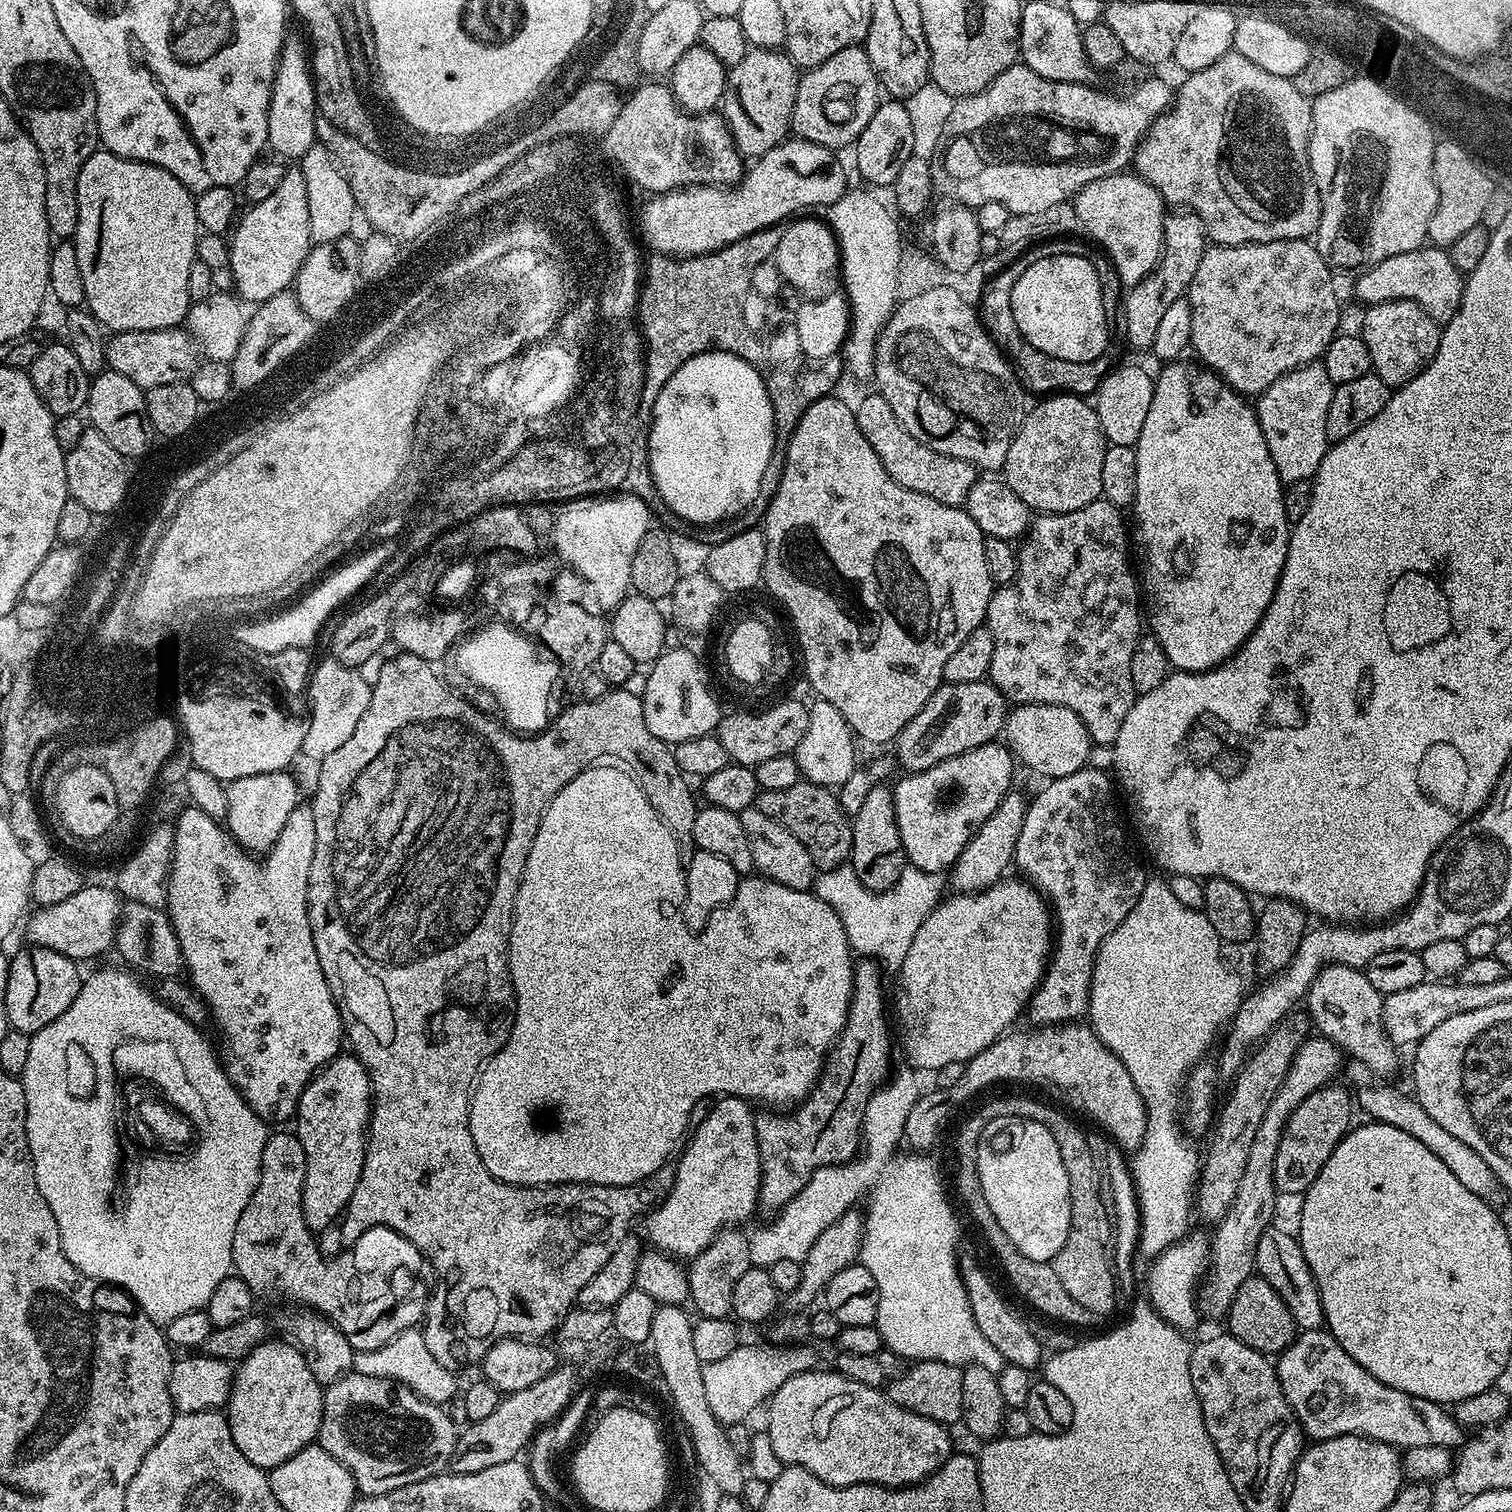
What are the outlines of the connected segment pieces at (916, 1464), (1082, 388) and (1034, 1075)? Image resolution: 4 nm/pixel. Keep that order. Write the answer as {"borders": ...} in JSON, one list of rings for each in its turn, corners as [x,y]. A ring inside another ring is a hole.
{"borders":[[[[839,1370],[824,1371],[799,1372],[798,1375],[790,1377],[786,1382],[782,1382],[782,1386],[778,1386],[778,1390],[770,1398],[772,1409],[768,1412],[766,1431],[770,1442],[774,1445],[774,1451],[778,1453],[778,1458],[785,1466],[810,1470],[810,1474],[814,1474],[822,1482],[839,1488],[845,1488],[851,1484],[880,1484],[884,1488],[906,1488],[910,1484],[918,1484],[927,1476],[931,1476],[932,1473],[938,1471],[946,1463],[949,1456],[953,1455],[952,1440],[948,1437],[949,1429],[945,1425],[934,1422],[930,1418],[922,1418],[918,1414],[898,1406],[881,1389],[871,1388],[862,1382],[854,1382],[842,1375]]],[[[1024,258],[1013,260],[1008,267],[987,281],[986,287],[983,289],[983,292],[985,291],[984,301],[978,304],[978,315],[984,329],[988,331],[988,335],[992,337],[996,347],[1003,352],[1004,359],[1012,365],[1016,377],[1029,393],[1044,392],[1040,394],[1071,394],[1085,398],[1091,397],[1095,393],[1096,387],[1102,382],[1104,375],[1112,371],[1114,367],[1111,355],[1105,354],[1090,362],[1056,360],[1052,356],[1042,354],[1042,350],[1030,346],[1030,342],[1026,342],[1022,330],[1018,330],[1018,322],[1014,322],[1010,294],[1014,290],[1014,282],[1018,282],[1018,278],[1022,278],[1022,270],[1026,270],[1028,263],[1029,261]]],[[[1065,1022],[1036,1026],[1031,1030],[1033,1032],[1009,1031],[967,1061],[962,1078],[958,1078],[954,1086],[946,1090],[932,1090],[929,1096],[921,1095],[906,1118],[903,1143],[908,1143],[912,1150],[928,1150],[935,1142],[940,1127],[955,1114],[956,1107],[991,1084],[1000,1084],[1003,1080],[1045,1080],[1056,1088],[1065,1088],[1121,1149],[1139,1148],[1144,1140],[1144,1123],[1148,1120],[1144,1100],[1126,1066],[1122,1066],[1122,1062],[1100,1041],[1091,1027],[1084,1022]]]]}

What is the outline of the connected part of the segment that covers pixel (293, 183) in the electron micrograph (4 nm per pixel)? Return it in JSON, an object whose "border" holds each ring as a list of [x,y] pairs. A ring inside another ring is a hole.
{"border":[[[289,167],[274,194],[247,210],[230,236],[230,265],[235,291],[245,301],[253,300],[253,305],[259,306],[274,298],[274,294],[288,292],[293,287],[298,270],[314,244],[310,234],[310,206],[306,206],[306,178],[302,178],[299,167]]]}

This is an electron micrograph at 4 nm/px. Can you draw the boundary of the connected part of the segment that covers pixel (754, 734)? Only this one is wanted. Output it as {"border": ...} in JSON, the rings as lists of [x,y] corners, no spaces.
{"border":[[[780,700],[761,712],[732,712],[721,715],[714,735],[726,746],[729,761],[755,766],[769,758],[795,753],[802,734],[806,734],[809,705],[800,700]]]}

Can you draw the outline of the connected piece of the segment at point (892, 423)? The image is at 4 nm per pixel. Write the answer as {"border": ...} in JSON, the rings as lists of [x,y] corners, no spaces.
{"border":[[[879,394],[864,396],[854,404],[858,430],[874,446],[874,454],[882,458],[882,466],[898,486],[906,486],[906,490],[914,490],[918,494],[926,494],[926,498],[934,498],[934,502],[963,505],[970,494],[970,486],[978,478],[978,470],[970,462],[962,462],[962,458],[950,458],[946,454],[938,454],[938,450],[930,450],[926,442],[918,442],[902,422],[898,422],[898,414],[890,410],[890,402]]]}

